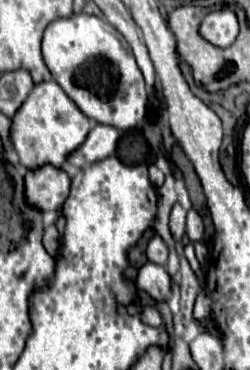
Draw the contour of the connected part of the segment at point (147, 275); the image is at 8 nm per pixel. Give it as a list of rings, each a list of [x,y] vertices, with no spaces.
[[[146,262],[136,276],[136,288],[148,292],[154,300],[170,300],[174,292],[172,278],[160,264]]]

